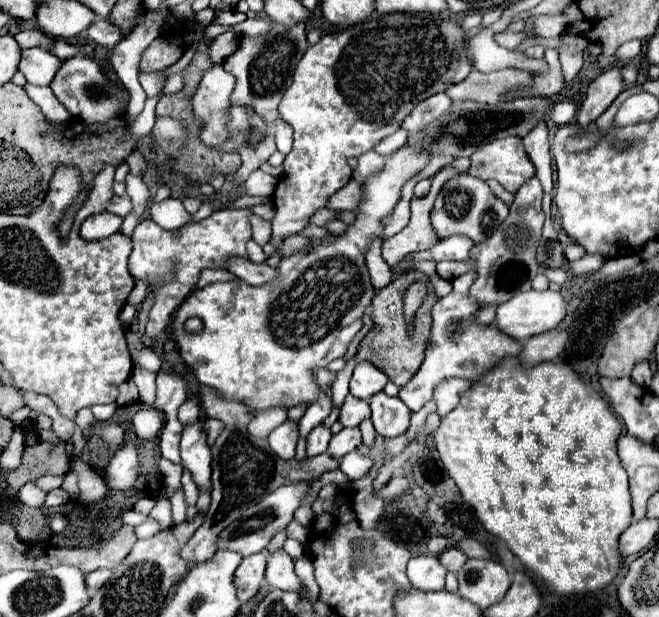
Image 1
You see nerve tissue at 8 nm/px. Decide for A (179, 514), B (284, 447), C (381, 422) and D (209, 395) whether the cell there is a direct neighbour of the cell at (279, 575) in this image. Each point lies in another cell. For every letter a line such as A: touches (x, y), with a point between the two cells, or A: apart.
A: apart
B: apart
C: apart
D: apart

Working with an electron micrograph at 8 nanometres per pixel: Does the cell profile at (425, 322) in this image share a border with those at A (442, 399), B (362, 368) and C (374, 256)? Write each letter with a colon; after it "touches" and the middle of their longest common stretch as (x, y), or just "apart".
A: apart
B: touches (375, 367)
C: touches (385, 287)

